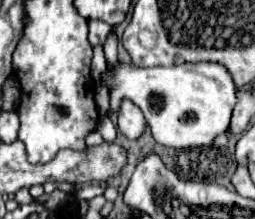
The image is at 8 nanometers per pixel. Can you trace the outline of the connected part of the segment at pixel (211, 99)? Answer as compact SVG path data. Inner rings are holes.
M132 63L108 65L100 83L110 91L110 109L118 111L124 99L132 101L146 115L156 143L188 149L210 145L218 135L228 131L228 121L236 105L236 85L224 65L216 63L182 63L172 67L134 67Z

